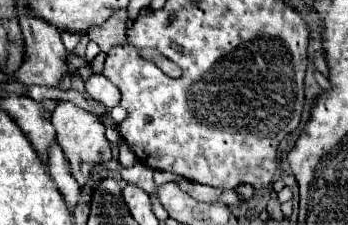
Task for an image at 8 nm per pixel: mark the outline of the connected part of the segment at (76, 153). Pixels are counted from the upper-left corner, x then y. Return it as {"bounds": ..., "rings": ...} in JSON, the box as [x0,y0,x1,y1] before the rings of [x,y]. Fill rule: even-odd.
{"bounds":[51,101,111,187],"rings":[[[63,101],[57,105],[57,109],[53,111],[53,117],[51,117],[51,123],[57,131],[57,141],[59,141],[61,149],[65,151],[65,157],[71,163],[71,173],[77,179],[77,183],[83,187],[89,171],[97,163],[105,163],[111,159],[111,147],[109,147],[109,141],[105,137],[105,127],[103,127],[99,115],[89,113],[71,101]]]}

